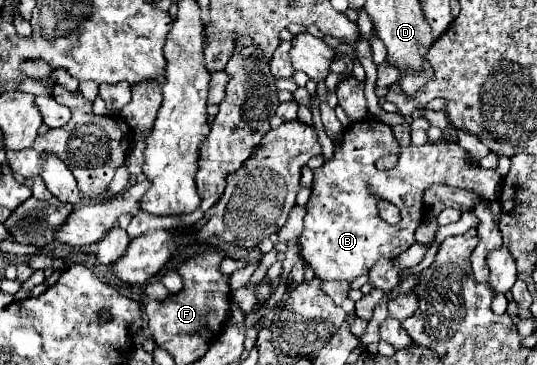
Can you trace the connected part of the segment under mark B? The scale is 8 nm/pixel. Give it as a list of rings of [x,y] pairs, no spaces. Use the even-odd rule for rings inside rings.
[[[365,118],[345,128],[341,142],[335,142],[335,156],[327,160],[321,168],[313,172],[313,190],[307,202],[307,214],[303,232],[299,238],[301,258],[313,268],[319,280],[355,280],[361,274],[367,274],[377,258],[397,258],[415,242],[415,228],[425,220],[425,202],[423,194],[433,184],[445,184],[453,188],[471,190],[485,200],[497,200],[501,194],[501,176],[497,170],[485,170],[479,166],[479,160],[461,148],[453,138],[441,138],[435,144],[423,144],[401,148],[391,128],[375,118]],[[387,154],[397,154],[397,166],[391,170],[377,170],[375,160]],[[377,200],[387,200],[395,204],[401,212],[401,222],[397,226],[387,224],[379,218]]]

